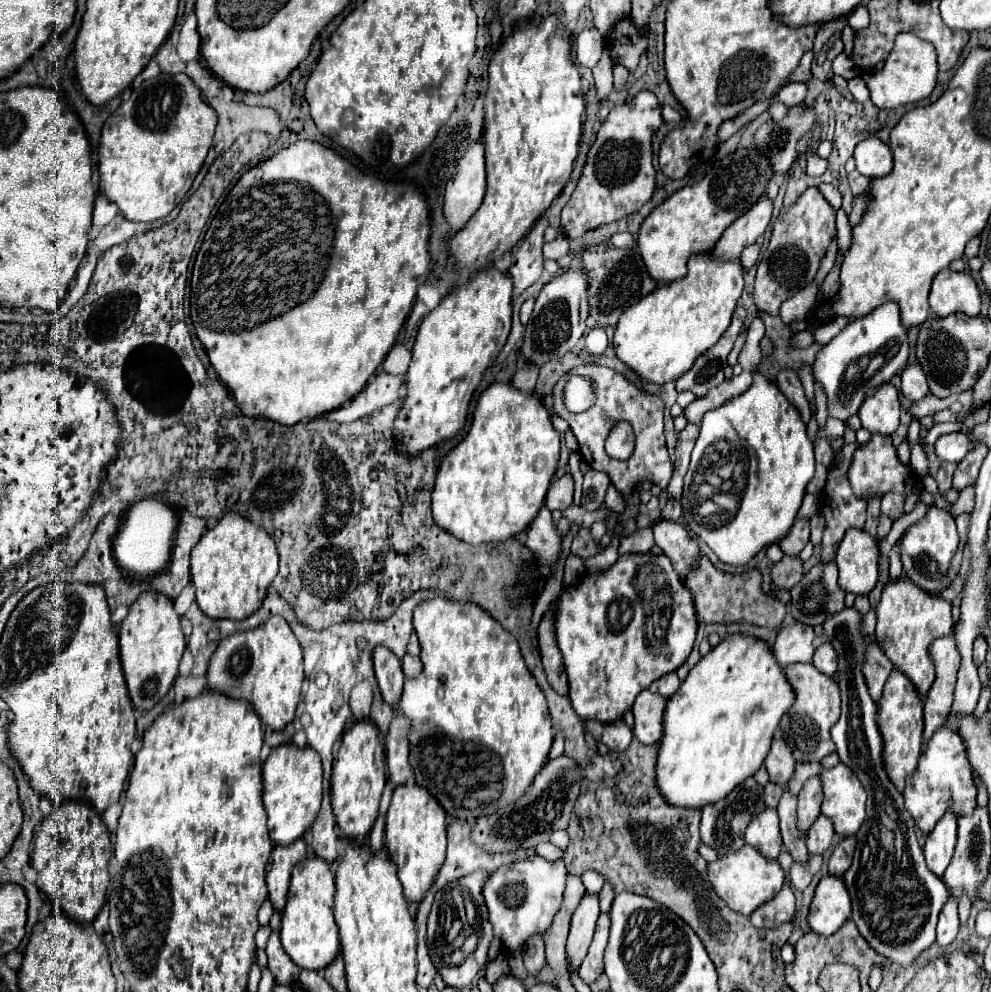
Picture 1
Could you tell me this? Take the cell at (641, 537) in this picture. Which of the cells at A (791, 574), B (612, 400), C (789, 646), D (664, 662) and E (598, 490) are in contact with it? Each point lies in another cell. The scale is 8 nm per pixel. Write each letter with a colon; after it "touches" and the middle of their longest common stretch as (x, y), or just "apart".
A: apart
B: apart
C: apart
D: touches (634, 553)
E: apart

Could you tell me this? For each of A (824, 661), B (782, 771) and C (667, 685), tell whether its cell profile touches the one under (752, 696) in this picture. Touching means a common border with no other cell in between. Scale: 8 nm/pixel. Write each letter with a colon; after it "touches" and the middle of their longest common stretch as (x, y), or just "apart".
A: apart
B: touches (768, 751)
C: touches (676, 690)

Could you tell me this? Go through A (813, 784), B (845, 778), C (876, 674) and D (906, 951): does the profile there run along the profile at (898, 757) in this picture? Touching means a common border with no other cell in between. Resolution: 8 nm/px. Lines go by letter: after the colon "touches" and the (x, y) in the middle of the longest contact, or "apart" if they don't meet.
A: apart
B: apart
C: touches (885, 684)
D: touches (883, 751)

